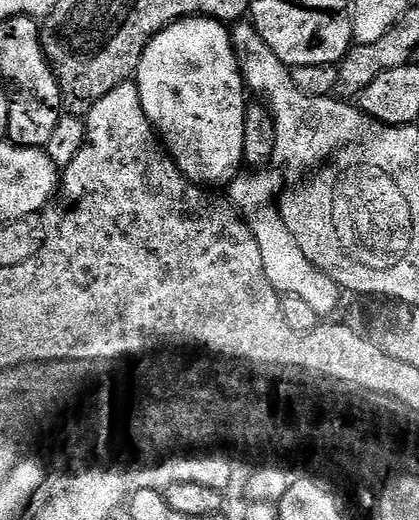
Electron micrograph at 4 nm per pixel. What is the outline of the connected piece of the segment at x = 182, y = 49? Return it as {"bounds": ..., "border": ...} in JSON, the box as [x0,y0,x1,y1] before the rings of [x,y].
{"bounds":[134,17,250,189],"border":[[[207,17],[176,20],[176,22],[171,23],[165,31],[159,31],[158,34],[152,38],[150,45],[144,50],[144,56],[140,62],[140,68],[136,70],[134,82],[140,89],[140,100],[142,101],[142,109],[146,113],[146,117],[152,122],[152,127],[156,130],[164,150],[171,155],[172,160],[178,165],[181,173],[185,175],[191,183],[195,183],[197,187],[203,187],[205,189],[216,189],[219,183],[224,183],[223,185],[231,184],[244,163],[244,117],[248,114],[250,103],[249,100],[244,100],[244,95],[246,96],[244,78],[242,77],[240,66],[236,60],[236,53],[232,48],[232,36],[229,28],[221,23],[219,19],[210,19]]]}

